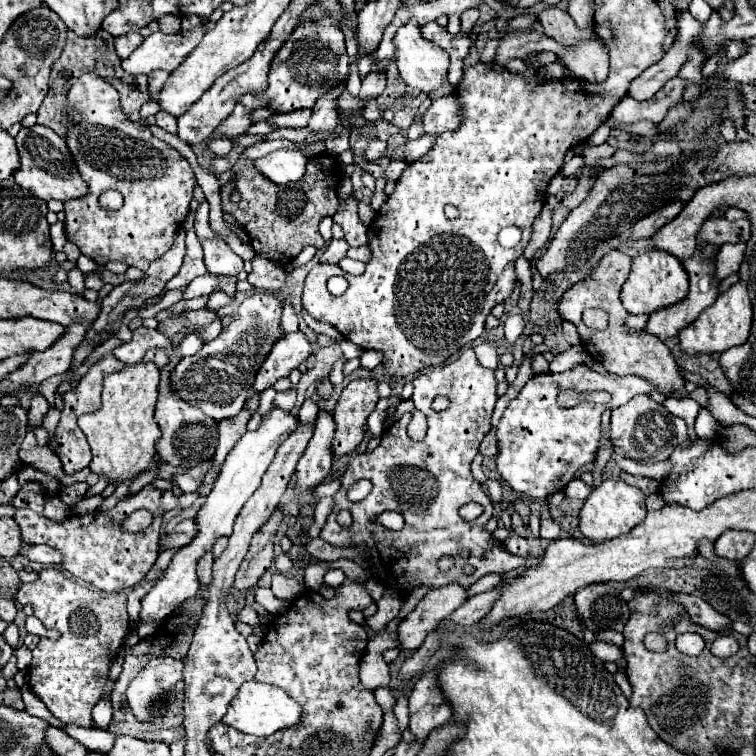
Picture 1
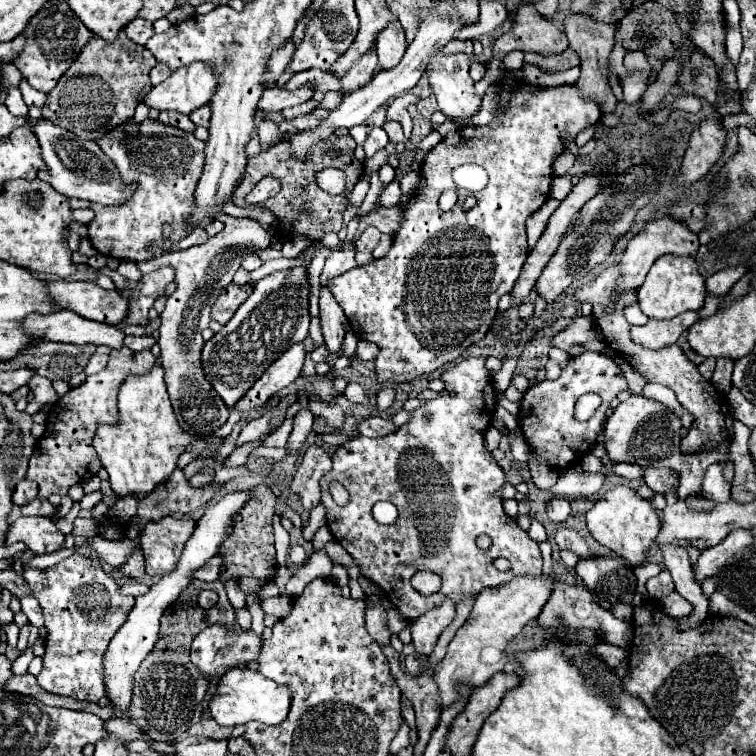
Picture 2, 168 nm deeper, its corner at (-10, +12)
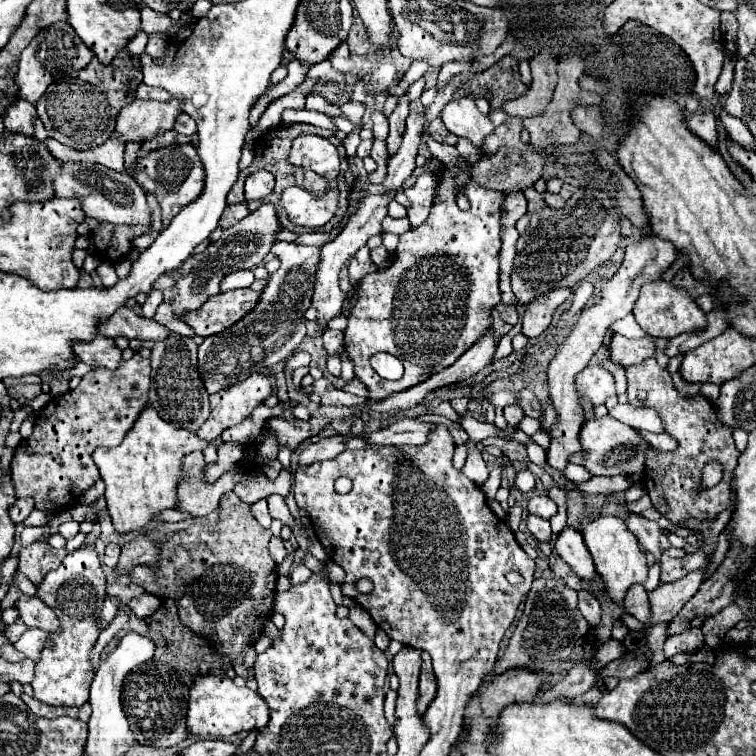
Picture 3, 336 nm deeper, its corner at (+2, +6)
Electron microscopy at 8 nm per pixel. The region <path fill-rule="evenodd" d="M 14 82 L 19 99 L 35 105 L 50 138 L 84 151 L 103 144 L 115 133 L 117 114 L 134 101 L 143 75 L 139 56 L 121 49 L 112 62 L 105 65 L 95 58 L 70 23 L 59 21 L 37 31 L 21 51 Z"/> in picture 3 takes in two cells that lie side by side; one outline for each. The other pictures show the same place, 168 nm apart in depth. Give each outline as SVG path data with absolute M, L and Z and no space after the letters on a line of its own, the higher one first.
M59 21L37 31L36 36L21 51L19 63L17 63L14 77L14 82L18 87L17 96L32 105L37 104L54 81L84 68L92 60L92 57L95 57L94 52L80 40L67 21Z
M121 49L107 65L92 57L84 68L54 81L35 104L35 110L50 138L84 151L103 144L115 133L117 114L134 101L140 83L143 83L143 75L139 56Z

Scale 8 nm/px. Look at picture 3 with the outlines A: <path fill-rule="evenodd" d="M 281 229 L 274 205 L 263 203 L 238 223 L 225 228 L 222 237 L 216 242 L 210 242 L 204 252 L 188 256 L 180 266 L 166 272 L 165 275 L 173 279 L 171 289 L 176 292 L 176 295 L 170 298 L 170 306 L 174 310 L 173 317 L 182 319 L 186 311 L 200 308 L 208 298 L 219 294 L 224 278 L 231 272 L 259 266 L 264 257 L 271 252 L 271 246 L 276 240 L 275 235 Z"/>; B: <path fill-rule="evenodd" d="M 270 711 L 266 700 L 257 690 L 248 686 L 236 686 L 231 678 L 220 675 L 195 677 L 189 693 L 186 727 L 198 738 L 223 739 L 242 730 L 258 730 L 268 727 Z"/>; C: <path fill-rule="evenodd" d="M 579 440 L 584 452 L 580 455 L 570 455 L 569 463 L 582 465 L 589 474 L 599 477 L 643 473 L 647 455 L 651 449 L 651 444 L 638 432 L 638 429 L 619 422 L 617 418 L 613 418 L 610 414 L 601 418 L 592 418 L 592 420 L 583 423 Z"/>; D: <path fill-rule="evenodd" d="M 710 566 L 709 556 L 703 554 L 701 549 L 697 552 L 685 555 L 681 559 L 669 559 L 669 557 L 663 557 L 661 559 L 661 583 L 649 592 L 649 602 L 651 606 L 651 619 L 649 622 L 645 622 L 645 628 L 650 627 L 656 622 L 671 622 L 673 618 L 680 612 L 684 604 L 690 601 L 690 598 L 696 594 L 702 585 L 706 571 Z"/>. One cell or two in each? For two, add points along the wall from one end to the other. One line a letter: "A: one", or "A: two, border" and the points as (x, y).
A: one
B: one
C: one
D: two, border (708, 559), (702, 566), (688, 571), (682, 577), (661, 583)

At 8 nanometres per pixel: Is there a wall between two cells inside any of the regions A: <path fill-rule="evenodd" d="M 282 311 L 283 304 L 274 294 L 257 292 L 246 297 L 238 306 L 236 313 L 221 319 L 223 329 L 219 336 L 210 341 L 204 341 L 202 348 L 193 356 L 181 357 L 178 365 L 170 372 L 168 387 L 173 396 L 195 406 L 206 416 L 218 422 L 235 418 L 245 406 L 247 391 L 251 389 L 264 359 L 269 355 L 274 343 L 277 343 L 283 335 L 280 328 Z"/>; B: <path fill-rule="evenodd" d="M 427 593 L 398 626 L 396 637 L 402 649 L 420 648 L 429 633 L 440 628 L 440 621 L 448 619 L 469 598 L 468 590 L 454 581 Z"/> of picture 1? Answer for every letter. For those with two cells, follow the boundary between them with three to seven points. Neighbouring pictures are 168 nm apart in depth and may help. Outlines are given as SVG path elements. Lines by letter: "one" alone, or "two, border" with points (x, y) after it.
A: one
B: one

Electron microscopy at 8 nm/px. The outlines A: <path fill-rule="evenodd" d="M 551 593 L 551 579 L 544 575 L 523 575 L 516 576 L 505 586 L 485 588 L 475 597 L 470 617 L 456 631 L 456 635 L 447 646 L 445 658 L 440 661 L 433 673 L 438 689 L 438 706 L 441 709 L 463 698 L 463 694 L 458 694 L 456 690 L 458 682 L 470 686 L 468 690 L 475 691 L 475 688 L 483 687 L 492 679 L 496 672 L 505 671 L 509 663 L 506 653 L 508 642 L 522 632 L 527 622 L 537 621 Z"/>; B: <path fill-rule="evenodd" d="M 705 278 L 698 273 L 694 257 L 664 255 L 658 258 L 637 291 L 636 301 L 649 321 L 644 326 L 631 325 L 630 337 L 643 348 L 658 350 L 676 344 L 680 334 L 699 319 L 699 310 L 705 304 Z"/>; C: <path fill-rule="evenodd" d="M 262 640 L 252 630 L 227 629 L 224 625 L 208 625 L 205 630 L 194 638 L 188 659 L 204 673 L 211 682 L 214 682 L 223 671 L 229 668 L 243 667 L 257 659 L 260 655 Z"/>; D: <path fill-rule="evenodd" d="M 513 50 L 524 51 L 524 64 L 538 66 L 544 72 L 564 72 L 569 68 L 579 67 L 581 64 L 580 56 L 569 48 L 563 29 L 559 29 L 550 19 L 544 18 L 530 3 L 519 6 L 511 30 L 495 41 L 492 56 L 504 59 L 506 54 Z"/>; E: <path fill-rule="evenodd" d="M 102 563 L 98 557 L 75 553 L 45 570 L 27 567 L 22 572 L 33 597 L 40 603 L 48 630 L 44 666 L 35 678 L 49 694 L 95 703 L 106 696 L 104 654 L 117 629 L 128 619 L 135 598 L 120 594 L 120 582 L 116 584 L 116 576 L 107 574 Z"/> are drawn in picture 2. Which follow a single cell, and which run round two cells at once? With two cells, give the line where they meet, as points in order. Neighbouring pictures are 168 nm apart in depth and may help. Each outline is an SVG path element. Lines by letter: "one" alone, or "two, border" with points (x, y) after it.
A: one
B: two, border (698, 311), (684, 311), (670, 319), (649, 319)
C: one
D: two, border (568, 48), (548, 56), (535, 52), (525, 53)
E: one

